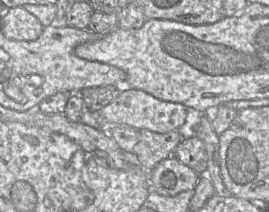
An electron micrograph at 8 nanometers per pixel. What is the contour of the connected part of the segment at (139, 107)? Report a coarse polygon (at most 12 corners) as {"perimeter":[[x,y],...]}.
{"perimeter":[[127,89],[96,119],[157,133],[182,129],[188,108]]}

